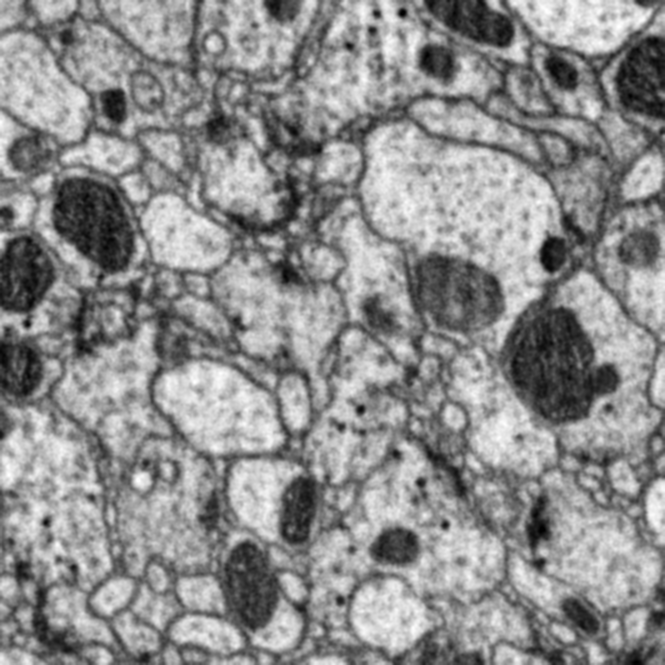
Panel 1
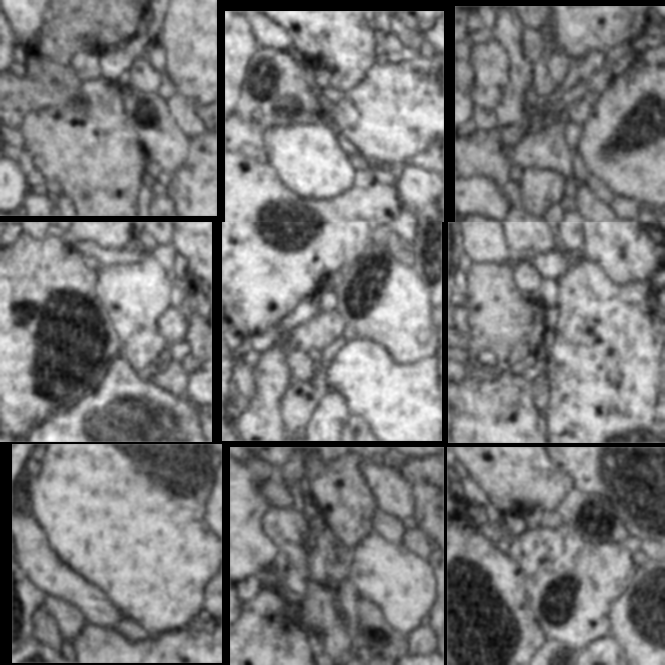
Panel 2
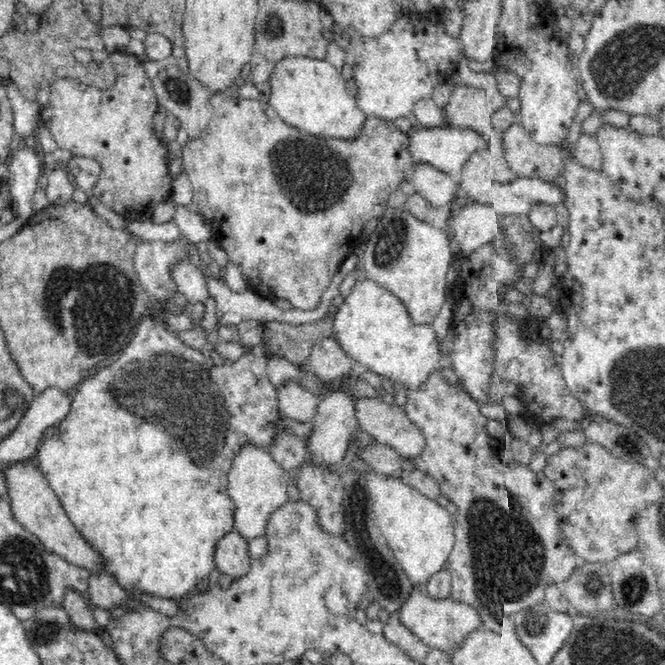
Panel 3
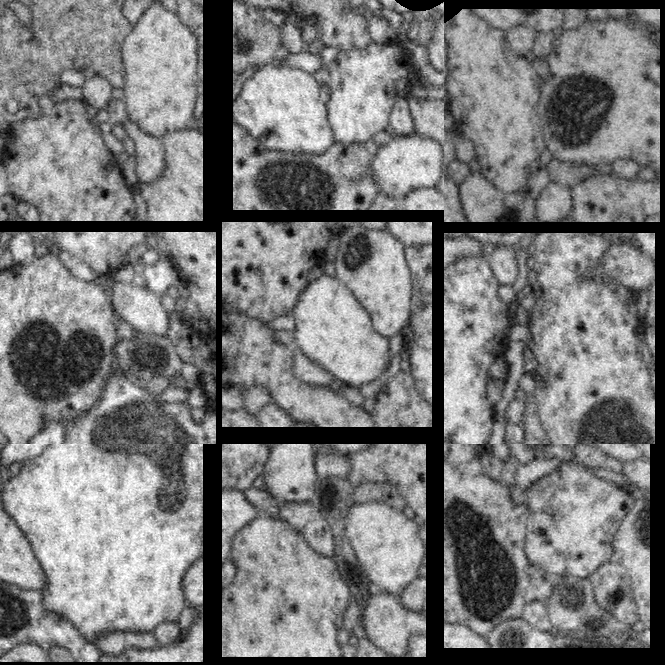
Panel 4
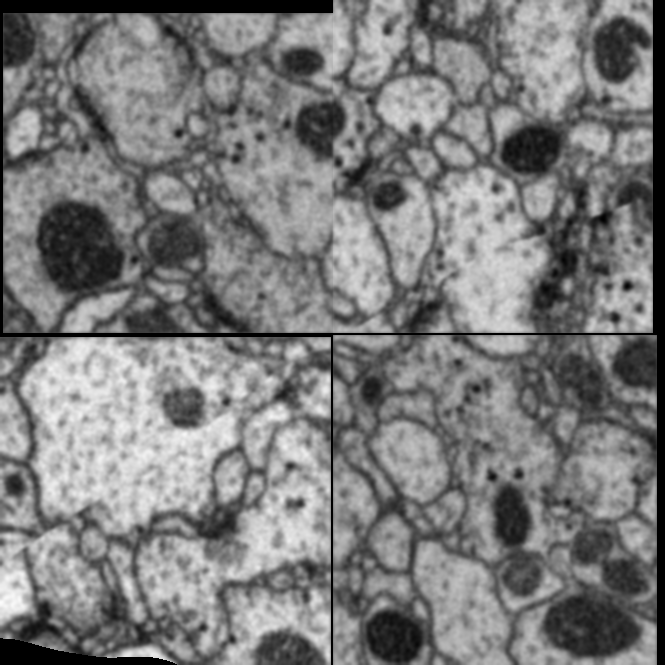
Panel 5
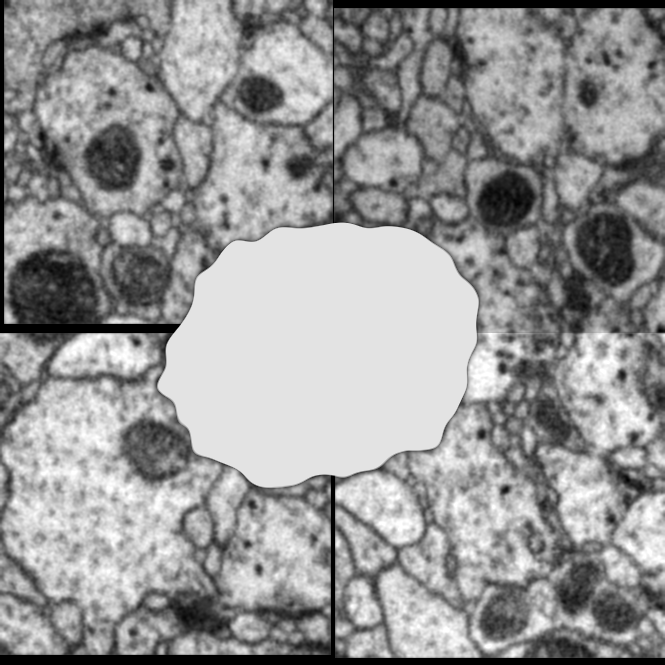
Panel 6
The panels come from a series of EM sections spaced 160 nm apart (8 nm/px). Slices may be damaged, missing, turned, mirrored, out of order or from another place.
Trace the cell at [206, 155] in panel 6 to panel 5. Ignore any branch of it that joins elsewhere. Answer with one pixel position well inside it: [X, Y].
[222, 83]

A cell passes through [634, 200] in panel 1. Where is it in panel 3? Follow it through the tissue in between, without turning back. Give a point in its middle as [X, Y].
[49, 407]

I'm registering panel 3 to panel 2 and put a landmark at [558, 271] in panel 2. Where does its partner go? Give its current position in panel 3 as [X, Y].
[580, 196]

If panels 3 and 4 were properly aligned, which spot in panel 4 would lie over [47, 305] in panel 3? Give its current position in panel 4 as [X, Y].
[27, 357]

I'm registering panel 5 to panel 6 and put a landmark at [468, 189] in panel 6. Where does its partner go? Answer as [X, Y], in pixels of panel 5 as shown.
[479, 142]

